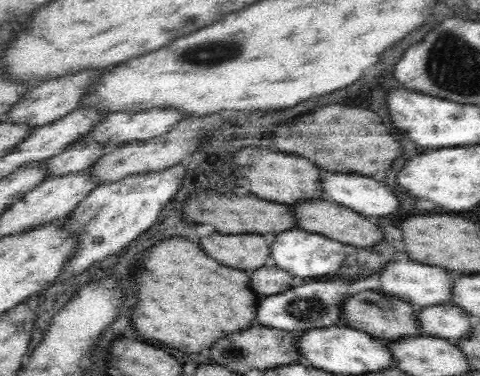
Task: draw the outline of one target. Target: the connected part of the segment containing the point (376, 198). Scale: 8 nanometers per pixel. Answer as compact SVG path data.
M329 174L321 180L321 198L349 208L355 213L367 217L385 216L391 210L395 210L397 200L381 182L369 178L369 176L357 176L357 174Z

